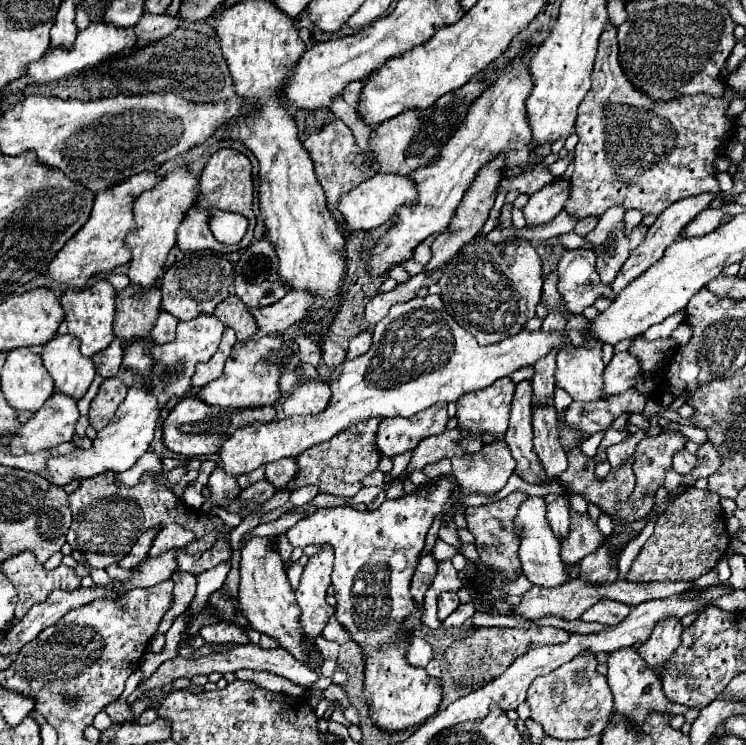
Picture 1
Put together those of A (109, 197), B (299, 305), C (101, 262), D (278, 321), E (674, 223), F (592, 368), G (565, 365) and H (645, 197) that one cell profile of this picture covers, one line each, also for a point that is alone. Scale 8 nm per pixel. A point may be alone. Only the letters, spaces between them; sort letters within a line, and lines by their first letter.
A C
B D
E
F G
H

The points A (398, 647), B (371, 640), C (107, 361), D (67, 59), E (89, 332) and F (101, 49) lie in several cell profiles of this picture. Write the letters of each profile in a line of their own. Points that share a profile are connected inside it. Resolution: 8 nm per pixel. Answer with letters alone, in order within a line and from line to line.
A B
C
D F
E

